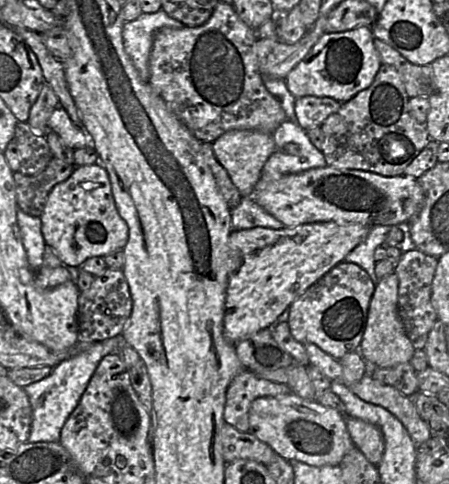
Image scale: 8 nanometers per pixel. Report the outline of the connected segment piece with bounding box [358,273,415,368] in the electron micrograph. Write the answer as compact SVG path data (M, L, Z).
M391 273L378 281L371 297L366 328L358 352L367 364L381 368L409 362L414 347L408 338L398 313L398 279Z

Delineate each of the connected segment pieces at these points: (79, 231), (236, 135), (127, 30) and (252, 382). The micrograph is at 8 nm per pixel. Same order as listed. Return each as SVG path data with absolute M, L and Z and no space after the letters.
M102 164L76 167L70 177L50 192L41 216L45 242L59 256L64 266L79 267L87 259L122 249L129 237L129 228L119 215L110 178Z
M231 130L212 144L217 161L225 168L242 197L252 197L265 163L276 150L272 134L255 130Z
M165 11L141 14L123 26L123 43L140 77L149 78L149 56L155 34L163 28L182 29L184 24L171 18Z
M243 370L239 372L230 382L226 390L226 400L223 412L223 418L226 424L234 427L240 432L249 432L249 409L251 403L259 397L276 397L286 395L290 389L285 384L271 382L260 378L258 375Z

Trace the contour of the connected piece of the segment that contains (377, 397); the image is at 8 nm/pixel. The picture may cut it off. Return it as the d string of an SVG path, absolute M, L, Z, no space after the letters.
M367 375L348 388L363 401L381 406L393 414L416 445L431 438L429 428L418 414L412 397L405 396L394 387L382 384Z

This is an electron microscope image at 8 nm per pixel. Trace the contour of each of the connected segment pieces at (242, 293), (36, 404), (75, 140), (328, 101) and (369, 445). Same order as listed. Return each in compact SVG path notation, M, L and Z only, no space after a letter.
M335 222L301 224L282 229L256 227L233 230L229 245L238 252L239 265L231 274L225 299L224 338L232 344L273 327L277 318L308 288L366 239L370 226Z
M121 334L91 343L83 352L51 368L49 376L23 387L32 410L29 443L60 441L62 427L76 408L99 362L109 354L118 354L123 344L125 343Z
M57 107L48 120L49 131L59 135L65 145L73 149L81 149L92 145L91 136L76 125L62 107Z
M305 96L296 98L294 112L298 125L307 130L319 127L331 114L335 113L341 106L329 97Z
M345 418L353 445L374 465L378 465L384 453L384 439L381 430L358 418Z

